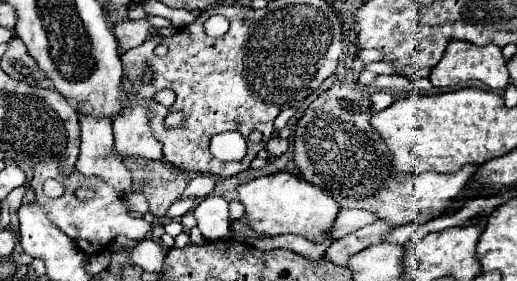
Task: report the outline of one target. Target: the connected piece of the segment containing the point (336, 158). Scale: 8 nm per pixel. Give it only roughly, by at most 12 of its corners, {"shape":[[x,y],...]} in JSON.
{"shape":[[353,83],[297,121],[293,161],[341,207],[427,221],[475,173],[399,173]]}

